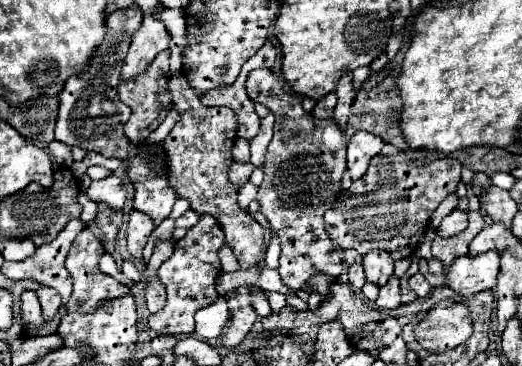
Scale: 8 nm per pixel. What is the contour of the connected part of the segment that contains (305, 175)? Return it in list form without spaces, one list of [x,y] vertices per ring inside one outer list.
[[[304,113],[296,119],[276,117],[274,137],[266,151],[264,181],[258,189],[260,211],[268,219],[272,231],[280,239],[280,267],[278,273],[292,291],[304,289],[304,281],[312,273],[328,273],[338,277],[342,273],[342,257],[334,253],[322,215],[336,201],[342,185],[342,173],[346,169],[346,141],[336,127],[336,137],[322,137],[326,127],[332,127],[332,119],[312,119]]]

